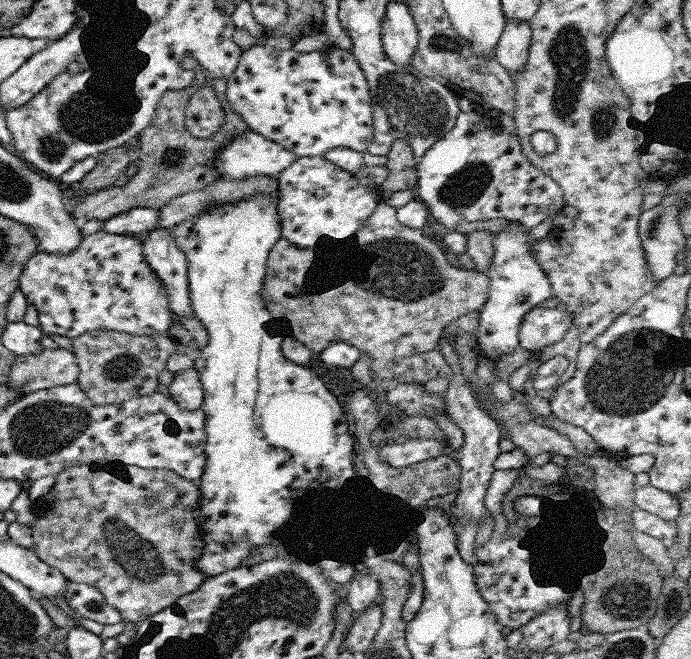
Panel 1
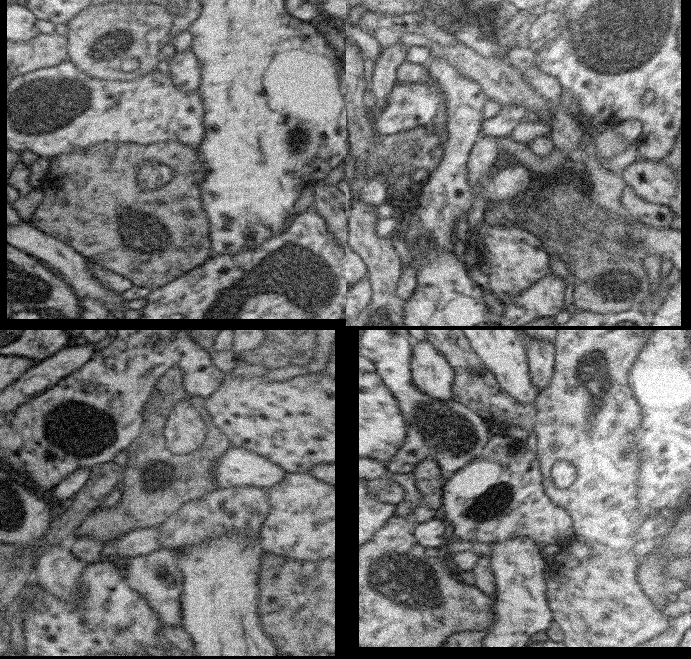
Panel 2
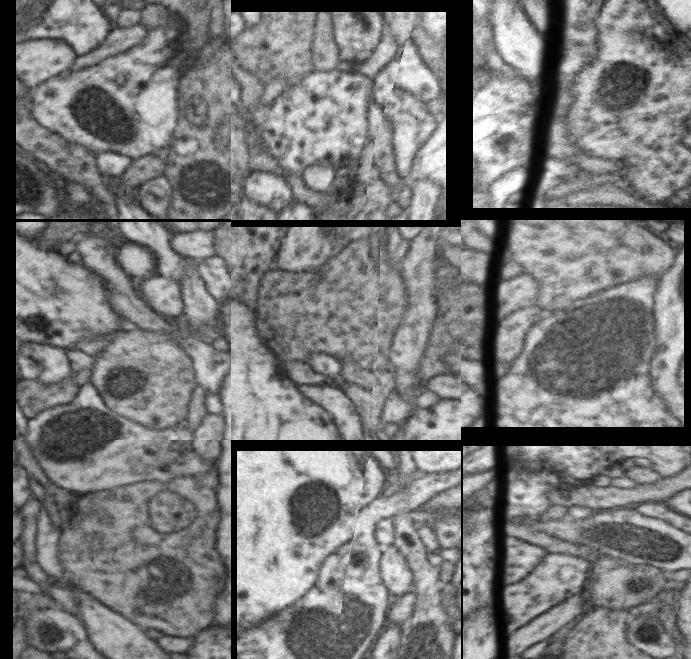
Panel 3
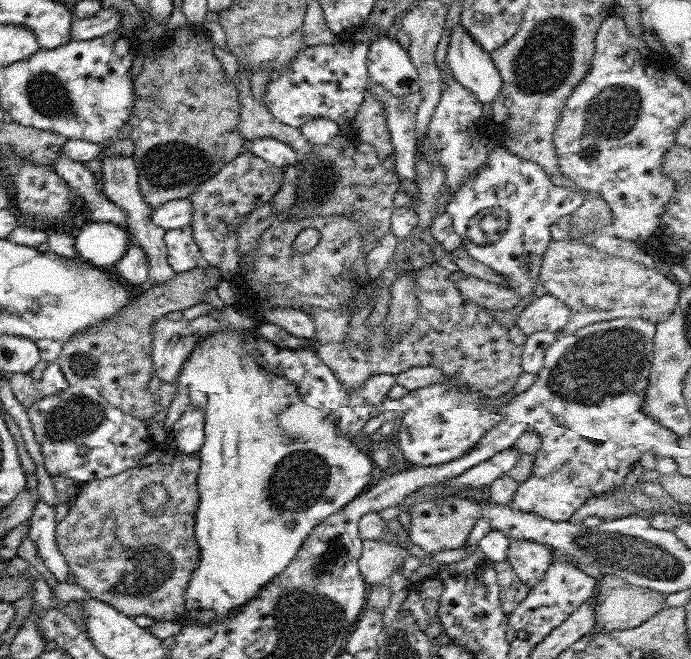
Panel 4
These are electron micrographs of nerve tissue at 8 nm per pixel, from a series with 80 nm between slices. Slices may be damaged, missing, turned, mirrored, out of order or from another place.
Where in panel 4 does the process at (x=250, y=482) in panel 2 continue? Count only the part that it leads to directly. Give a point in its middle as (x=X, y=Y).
(x=276, y=153)

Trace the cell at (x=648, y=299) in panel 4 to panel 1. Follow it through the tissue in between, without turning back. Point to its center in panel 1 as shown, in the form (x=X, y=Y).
(x=600, y=269)

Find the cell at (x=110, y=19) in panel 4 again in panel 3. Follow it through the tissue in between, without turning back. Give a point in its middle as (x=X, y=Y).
(x=119, y=40)

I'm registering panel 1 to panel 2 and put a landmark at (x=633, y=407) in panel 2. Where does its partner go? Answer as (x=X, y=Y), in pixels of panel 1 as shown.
(x=610, y=80)

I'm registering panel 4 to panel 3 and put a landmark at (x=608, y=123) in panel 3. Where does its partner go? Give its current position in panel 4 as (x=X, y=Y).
(x=603, y=148)

